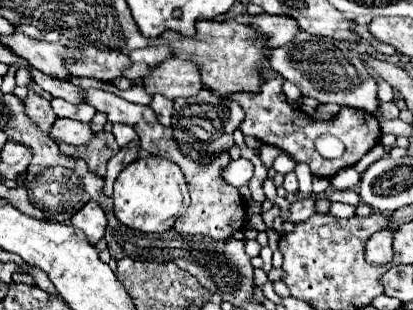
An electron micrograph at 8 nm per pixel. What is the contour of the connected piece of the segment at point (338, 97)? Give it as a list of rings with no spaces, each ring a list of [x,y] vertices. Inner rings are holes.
[[[301,32],[293,38],[293,42],[271,48],[269,64],[275,72],[279,72],[285,80],[293,82],[303,96],[311,96],[319,102],[335,102],[339,106],[353,106],[367,112],[375,112],[379,106],[377,98],[377,82],[367,72],[359,54],[341,40],[319,38],[307,32]]]

